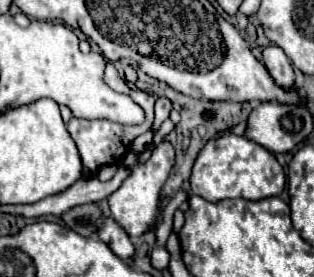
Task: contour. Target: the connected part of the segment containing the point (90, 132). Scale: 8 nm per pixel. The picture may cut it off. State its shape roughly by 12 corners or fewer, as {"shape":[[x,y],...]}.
{"shape":[[73,117],[67,123],[81,153],[85,175],[115,165],[147,121],[123,127]]}

